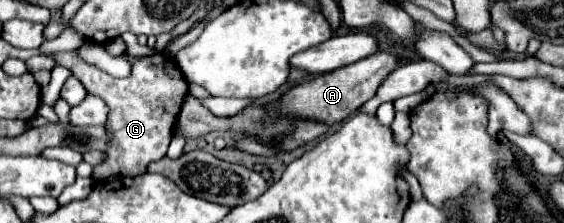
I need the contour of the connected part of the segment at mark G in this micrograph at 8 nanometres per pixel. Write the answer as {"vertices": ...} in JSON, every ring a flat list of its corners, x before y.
{"vertices":[[73,51,55,53,53,57,57,65,67,67,85,85,89,95,101,97,109,107,109,115,105,121,107,131,105,159,94,167,92,173,94,181,101,183,105,179,121,175,131,177,143,175,149,163,159,161,167,153,175,117,187,95,187,81,179,71,175,59,171,59,167,53,159,53,153,57,135,57,131,75,125,79,115,79,109,73,87,65,85,61,75,57]]}

